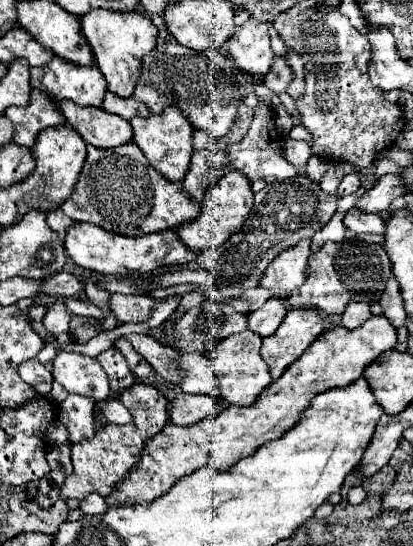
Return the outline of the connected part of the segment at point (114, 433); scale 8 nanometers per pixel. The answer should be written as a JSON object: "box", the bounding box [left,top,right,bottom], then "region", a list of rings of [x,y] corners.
{"box":[61,383,169,501],"region":[[[135,383],[133,387],[125,389],[119,399],[121,399],[121,403],[125,407],[129,407],[129,413],[131,413],[133,421],[127,423],[127,425],[109,423],[109,425],[101,427],[93,439],[87,439],[83,443],[75,443],[73,445],[71,461],[73,461],[73,469],[75,471],[73,471],[71,477],[65,479],[65,485],[61,489],[61,497],[63,499],[75,497],[75,499],[81,501],[93,491],[97,491],[99,495],[107,497],[115,489],[115,485],[125,477],[125,473],[135,465],[135,461],[139,461],[145,441],[149,437],[161,433],[161,429],[169,421],[167,399],[153,385]]]}

